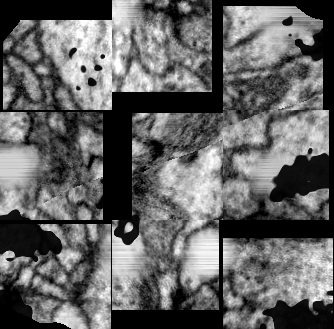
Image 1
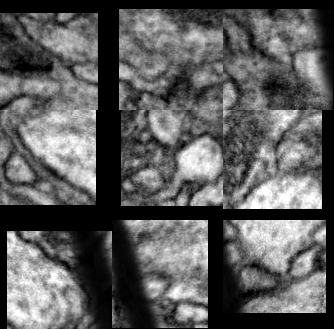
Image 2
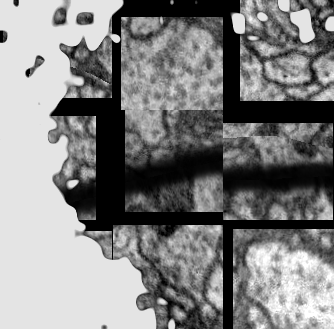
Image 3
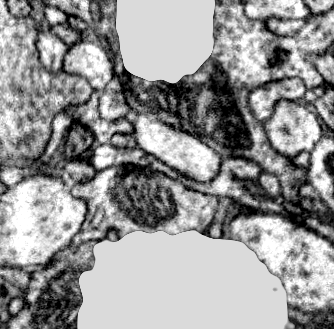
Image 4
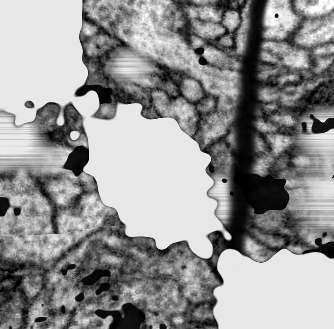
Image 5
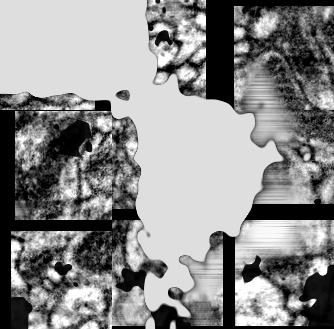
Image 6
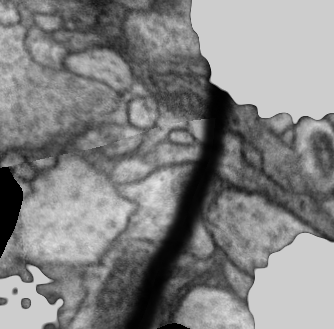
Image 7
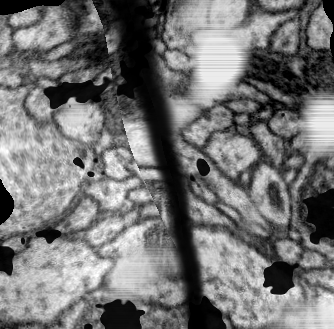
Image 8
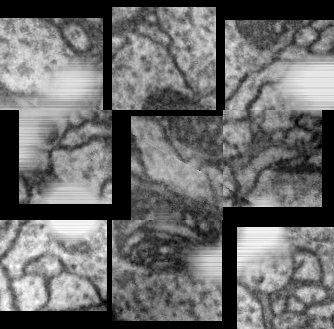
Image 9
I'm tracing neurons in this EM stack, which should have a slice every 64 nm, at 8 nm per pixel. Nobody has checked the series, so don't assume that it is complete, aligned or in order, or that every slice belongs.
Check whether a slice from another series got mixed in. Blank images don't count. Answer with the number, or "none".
6

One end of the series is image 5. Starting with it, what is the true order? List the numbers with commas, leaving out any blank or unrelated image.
5, 1, 2, 8, 7, 4, 3, 9

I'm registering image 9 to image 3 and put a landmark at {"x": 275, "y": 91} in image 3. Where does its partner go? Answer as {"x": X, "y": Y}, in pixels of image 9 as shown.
{"x": 76, "y": 264}

